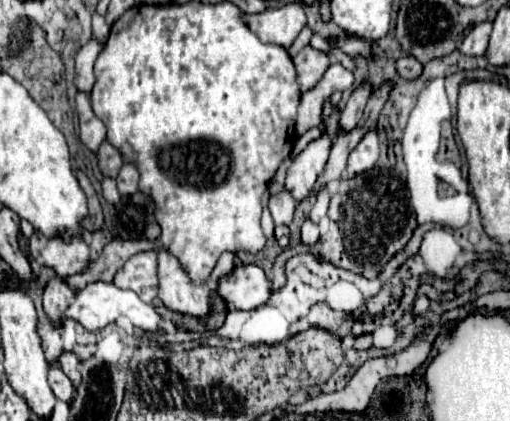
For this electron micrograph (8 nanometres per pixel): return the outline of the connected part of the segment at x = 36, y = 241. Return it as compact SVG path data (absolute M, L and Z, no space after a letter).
M39 231L29 241L29 251L39 265L53 269L59 277L69 277L81 273L89 267L89 247L83 237L75 237L71 243L57 239L47 239Z

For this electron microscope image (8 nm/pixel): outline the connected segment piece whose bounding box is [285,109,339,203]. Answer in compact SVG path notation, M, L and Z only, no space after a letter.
M333 109L331 119L327 121L327 131L323 131L321 139L309 143L307 149L301 151L293 159L289 173L287 173L285 189L291 191L291 195L297 203L307 199L319 173L325 169L325 163L329 159L329 149L331 149L335 135L337 135L337 129L339 129L339 111Z

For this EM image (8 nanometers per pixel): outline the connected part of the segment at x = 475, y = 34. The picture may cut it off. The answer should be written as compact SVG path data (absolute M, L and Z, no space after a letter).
M479 23L479 25L475 25L475 27L465 35L459 51L461 51L463 55L471 55L471 57L485 55L487 45L489 45L489 33L491 33L491 23Z

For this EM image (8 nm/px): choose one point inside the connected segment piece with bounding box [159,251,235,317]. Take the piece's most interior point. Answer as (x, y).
(178, 294)

